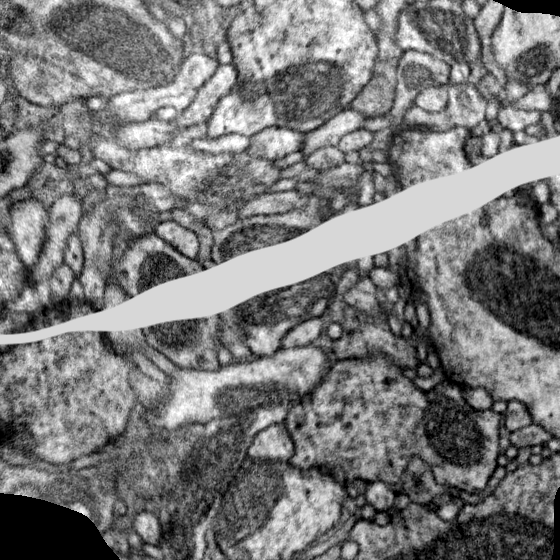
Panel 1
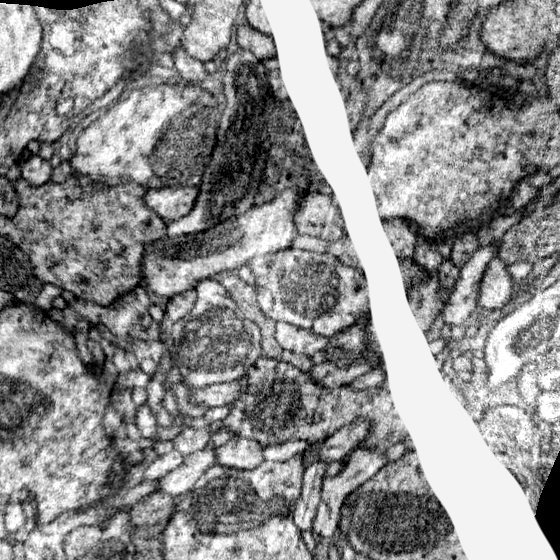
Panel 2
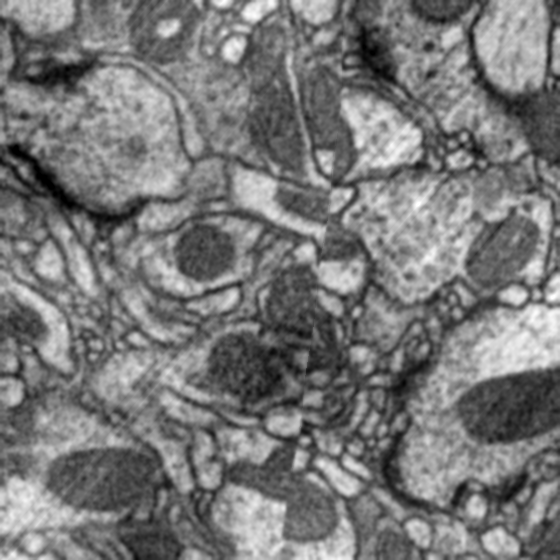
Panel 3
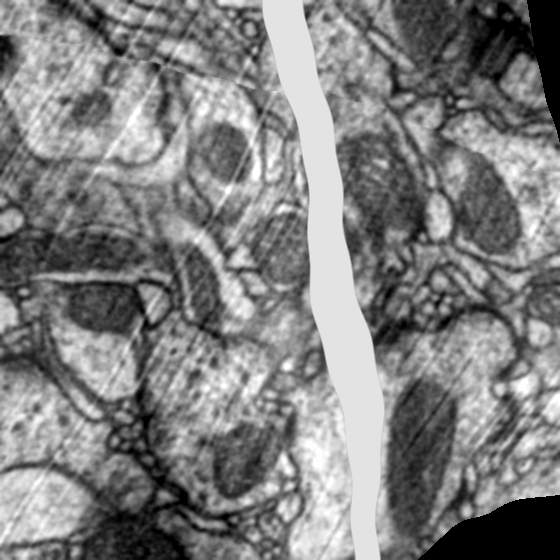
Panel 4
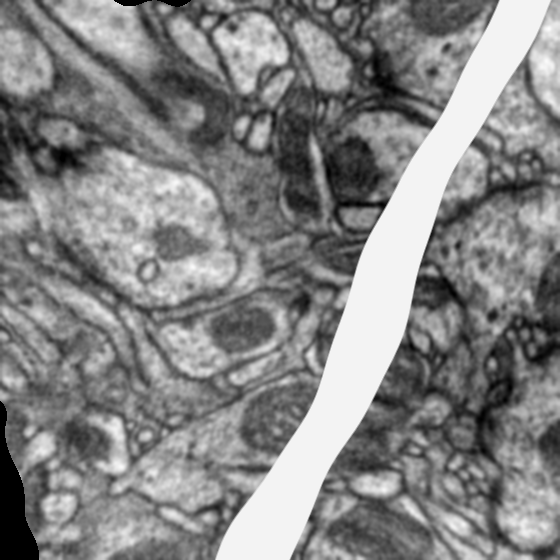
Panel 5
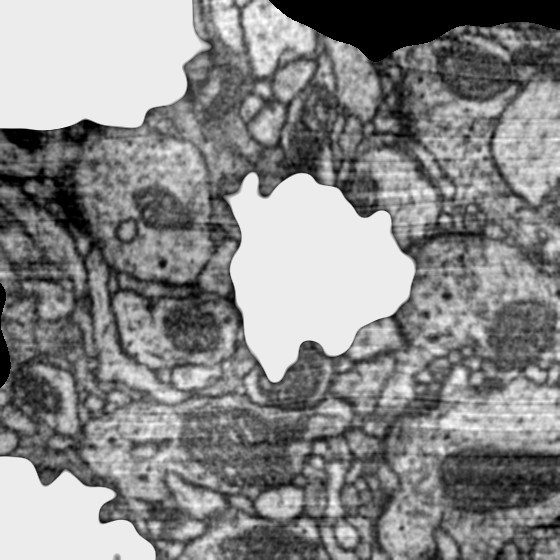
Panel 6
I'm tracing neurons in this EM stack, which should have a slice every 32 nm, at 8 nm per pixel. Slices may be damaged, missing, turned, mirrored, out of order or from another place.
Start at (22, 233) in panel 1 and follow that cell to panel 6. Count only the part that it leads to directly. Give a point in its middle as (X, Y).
(51, 303)

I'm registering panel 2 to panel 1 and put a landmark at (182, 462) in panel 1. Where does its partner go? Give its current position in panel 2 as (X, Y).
(266, 162)

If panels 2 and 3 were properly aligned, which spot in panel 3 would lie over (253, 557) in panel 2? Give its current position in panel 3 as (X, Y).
(273, 524)

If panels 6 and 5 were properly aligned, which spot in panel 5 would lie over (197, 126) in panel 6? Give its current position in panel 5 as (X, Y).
(193, 155)

